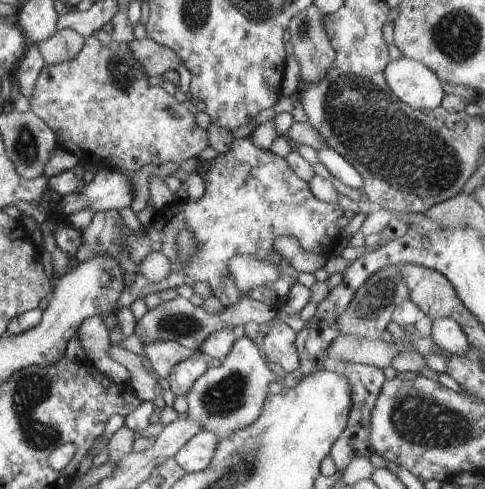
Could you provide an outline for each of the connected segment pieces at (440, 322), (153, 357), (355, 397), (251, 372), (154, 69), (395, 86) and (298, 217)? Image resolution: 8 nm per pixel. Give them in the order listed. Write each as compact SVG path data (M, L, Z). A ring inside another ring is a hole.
M446 317L433 320L431 337L448 356L462 356L469 349L469 340L460 325Z
M172 341L147 343L144 351L154 368L154 375L160 378L167 378L174 365L184 362L196 352Z
M338 359L330 362L329 367L347 380L351 392L351 409L346 428L336 439L329 452L337 471L340 470L342 472L342 470L344 471L348 468L348 464L354 460L356 454L365 455L366 458L369 458L370 452L374 451L370 440L371 412L380 394L382 385L387 378L384 376L381 368L362 363L351 363Z
M240 337L221 366L210 366L190 387L186 394L187 419L198 423L202 431L210 431L220 438L249 427L262 414L270 382L278 379L271 369L261 348L250 337Z
M148 38L134 39L126 46L148 77L160 74L170 76L175 74L179 64L183 64L173 50L160 46Z
M408 57L391 60L385 68L385 79L402 102L418 110L431 111L440 107L446 96L436 73Z
M250 136L234 138L230 150L217 158L209 161L197 158L196 172L205 182L202 198L163 206L156 212L151 226L140 229L140 232L132 231L117 210L96 212L82 232L83 243L75 258L82 263L104 251L119 262L122 252L128 252L138 264L151 252L159 252L170 260L170 276L157 283L151 283L136 273L132 283L122 289L116 301L116 311L130 308L132 302L138 298L144 299L148 294L159 294L162 290L183 284L191 286L195 282L208 282L213 295L225 307L235 305L243 292L228 270L232 257L249 255L261 261L270 260L270 256L278 256L276 252L270 252L276 237L290 236L299 242L303 251L327 256L332 256L339 243L341 229L336 226L336 220L343 216L344 208L314 197L308 183L288 168L287 161L270 150L254 146ZM184 231L192 233L197 244L196 254L188 262L182 262L178 254L178 235Z

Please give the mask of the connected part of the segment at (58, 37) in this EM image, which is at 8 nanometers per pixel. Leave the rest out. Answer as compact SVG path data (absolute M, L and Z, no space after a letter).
M71 28L58 29L48 40L37 44L46 65L73 59L82 50L85 37Z

